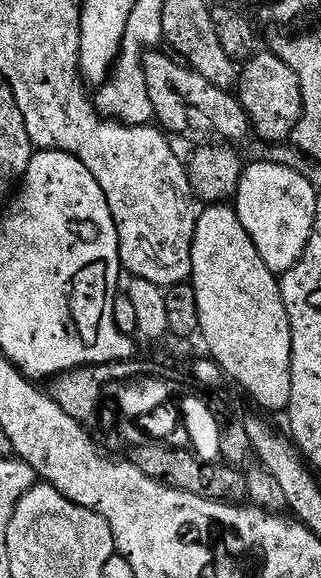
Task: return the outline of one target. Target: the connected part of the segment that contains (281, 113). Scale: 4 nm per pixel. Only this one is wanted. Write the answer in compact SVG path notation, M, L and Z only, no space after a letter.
M260 50L247 60L237 83L237 98L247 112L254 134L259 134L264 144L283 145L294 136L295 126L303 112L301 81L297 81L297 73L293 73L293 69L289 69L289 65L285 65L274 51Z

